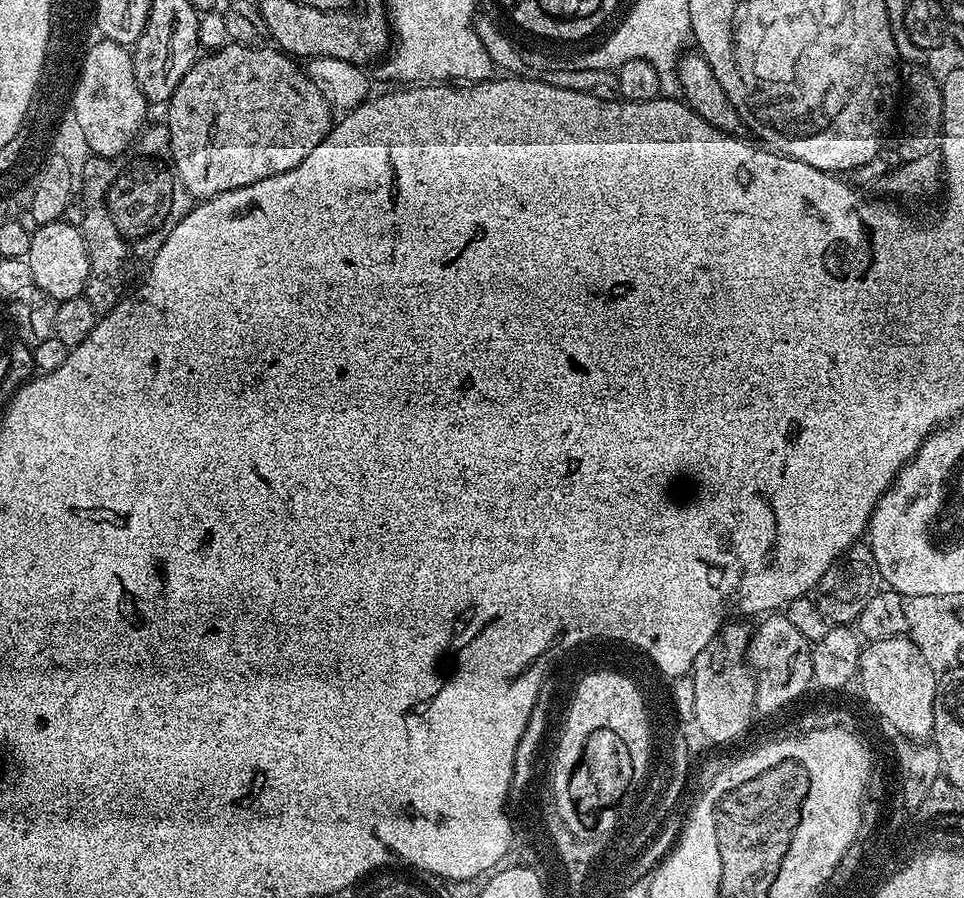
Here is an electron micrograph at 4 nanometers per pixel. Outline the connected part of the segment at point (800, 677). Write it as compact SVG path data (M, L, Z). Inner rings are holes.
M768 614L760 622L760 625L755 625L752 637L748 643L747 661L756 682L755 711L765 714L771 708L779 709L780 704L783 704L785 700L792 699L792 696L804 688L804 683L808 680L808 676L811 673L812 644L806 638L802 638L802 634L798 634L798 629L788 621L787 615Z

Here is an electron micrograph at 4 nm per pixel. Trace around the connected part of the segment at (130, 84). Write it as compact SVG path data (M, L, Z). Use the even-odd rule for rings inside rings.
M100 38L87 49L83 69L76 110L86 134L88 151L93 156L123 156L137 143L150 111L150 105L134 78L132 53L125 45Z

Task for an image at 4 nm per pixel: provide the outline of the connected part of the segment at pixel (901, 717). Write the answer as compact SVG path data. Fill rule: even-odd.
M905 635L897 640L888 640L888 644L875 644L868 648L864 655L864 677L867 697L876 708L880 708L880 713L888 716L891 724L912 733L912 736L924 736L928 732L934 720L934 677L928 668L924 668L924 655L914 641Z

